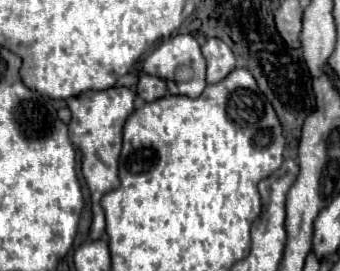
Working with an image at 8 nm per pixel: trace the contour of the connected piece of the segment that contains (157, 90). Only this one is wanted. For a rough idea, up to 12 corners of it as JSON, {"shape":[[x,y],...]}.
{"shape":[[141,73],[137,95],[155,101],[167,95],[161,77]]}

